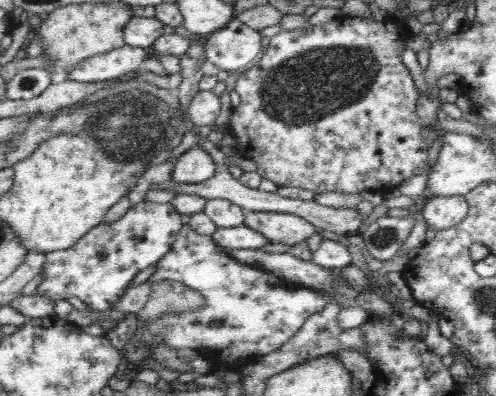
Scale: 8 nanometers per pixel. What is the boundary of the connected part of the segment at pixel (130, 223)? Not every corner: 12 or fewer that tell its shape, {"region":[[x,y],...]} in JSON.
{"region":[[144,199],[46,253],[36,293],[114,309],[183,225]]}

